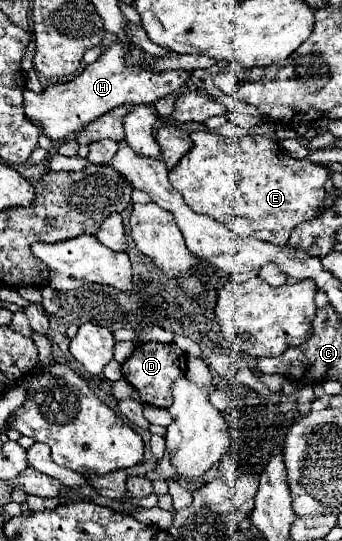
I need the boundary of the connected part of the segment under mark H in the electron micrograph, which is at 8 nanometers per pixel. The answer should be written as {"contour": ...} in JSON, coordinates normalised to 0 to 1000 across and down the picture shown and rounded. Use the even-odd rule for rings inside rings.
{"contour":[[[348,74],[319,81],[319,89],[295,100],[295,107],[254,126],[208,152],[190,155],[149,155],[132,170],[102,174],[85,163],[70,166],[67,201],[79,218],[96,229],[126,229],[132,248],[149,259],[190,259],[213,248],[231,248],[266,222],[342,200],[354,192],[447,192],[459,181],[518,170],[541,152],[553,133],[547,129],[494,129],[494,133],[442,133],[424,122],[377,122],[365,107],[389,85],[365,85]]]}

